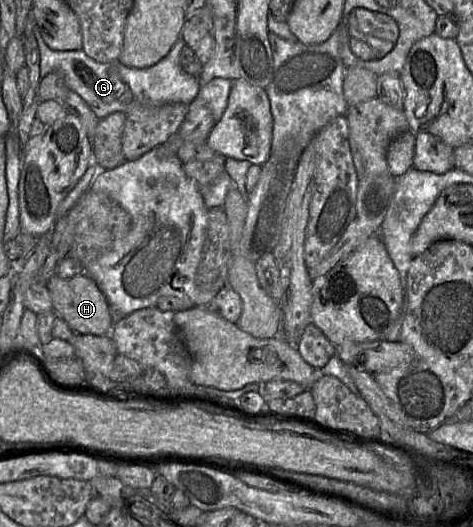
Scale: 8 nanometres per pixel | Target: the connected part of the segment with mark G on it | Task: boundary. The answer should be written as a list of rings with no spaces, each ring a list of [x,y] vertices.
[[[35,31],[40,52],[40,79],[51,72],[61,73],[70,91],[78,94],[99,119],[120,111],[127,114],[133,106],[141,103],[183,103],[189,105],[199,95],[198,78],[187,74],[180,65],[180,54],[186,46],[179,39],[169,54],[153,66],[132,68],[119,60],[101,63],[89,57],[83,50],[54,51],[43,41],[39,31]]]

